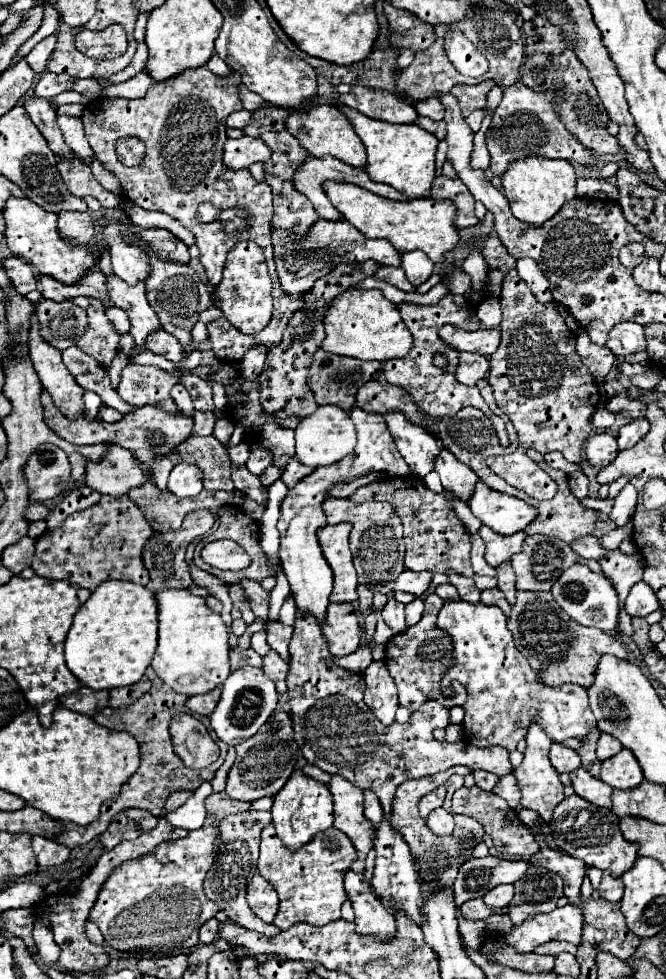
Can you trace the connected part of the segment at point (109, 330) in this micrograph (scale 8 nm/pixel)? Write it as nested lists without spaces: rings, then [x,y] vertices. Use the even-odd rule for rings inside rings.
[[[98,299],[90,301],[88,307],[88,333],[82,335],[78,347],[94,357],[102,367],[108,367],[116,355],[120,333],[114,329],[112,321],[104,313],[104,305]]]

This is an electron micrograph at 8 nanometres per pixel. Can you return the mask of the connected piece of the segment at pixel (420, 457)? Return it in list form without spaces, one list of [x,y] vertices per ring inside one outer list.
[[[388,411],[382,413],[382,417],[412,473],[420,477],[430,473],[434,469],[434,457],[442,451],[442,445],[424,427],[412,425],[412,421],[400,411]]]

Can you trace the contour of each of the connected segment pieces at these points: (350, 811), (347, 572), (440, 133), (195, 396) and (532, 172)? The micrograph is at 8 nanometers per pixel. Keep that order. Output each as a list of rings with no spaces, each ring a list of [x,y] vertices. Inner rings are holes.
[[[332,775],[332,783],[328,783],[328,789],[334,799],[334,827],[348,835],[348,839],[354,843],[358,859],[352,863],[352,871],[362,873],[364,871],[364,859],[366,853],[372,849],[374,841],[374,829],[364,819],[364,797],[362,789],[346,781],[344,777]]]
[[[348,523],[326,525],[318,529],[318,543],[322,547],[322,553],[328,565],[334,571],[334,589],[332,589],[330,601],[352,603],[358,599],[358,593],[356,593],[358,581],[352,565],[352,553],[348,547],[350,529],[352,525]]]
[[[418,117],[418,119],[416,119],[416,125],[432,131],[438,139],[444,139],[444,135],[446,135],[446,123],[444,123],[444,121],[432,121],[432,119],[428,119],[428,117]]]
[[[186,373],[180,377],[180,383],[186,385],[194,407],[200,411],[214,411],[214,401],[212,401],[212,387],[206,379],[200,379],[194,373]]]
[[[528,157],[510,163],[508,171],[502,175],[502,187],[516,219],[524,223],[544,223],[554,217],[566,201],[576,197],[576,175],[574,167],[564,159]]]

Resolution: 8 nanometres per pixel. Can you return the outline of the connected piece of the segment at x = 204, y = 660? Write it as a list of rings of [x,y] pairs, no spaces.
[[[160,589],[156,591],[156,599],[158,599],[158,647],[152,659],[152,669],[156,671],[156,675],[170,685],[176,693],[184,693],[184,695],[200,695],[200,693],[208,693],[210,689],[222,685],[226,681],[226,677],[230,675],[230,665],[228,665],[228,631],[226,625],[222,621],[222,617],[214,611],[210,611],[204,603],[202,597],[192,595],[188,589]]]

